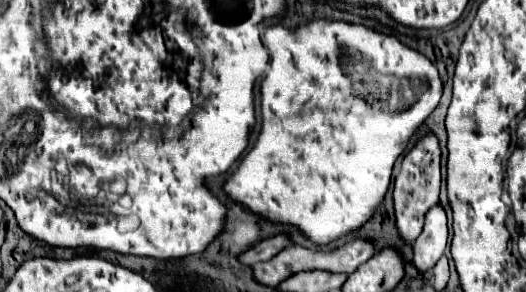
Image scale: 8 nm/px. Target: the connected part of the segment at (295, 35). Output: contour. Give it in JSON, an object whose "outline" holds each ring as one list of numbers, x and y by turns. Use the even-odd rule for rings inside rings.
{"outline":[[315,20,307,26,299,26,297,30,289,30,283,24,271,24,265,28,265,46,269,50,269,72,261,80,261,116,263,126,259,132,257,142,253,148,243,156,239,168,233,172,233,176,225,182,225,192,237,200,249,206,253,212,261,214,263,218,269,218,273,222,285,222,285,224,297,224,301,232,305,232,317,246,337,240,349,230,359,228,365,220,371,218,375,206,383,200,391,170,397,160,397,156,405,150,405,142,413,136,413,132,423,124,423,120,437,108,441,94,443,94,443,82,437,72,437,68,419,52,407,48,393,36,377,34,373,30,367,30,365,26,347,24,347,22,327,22,327,20]]}

